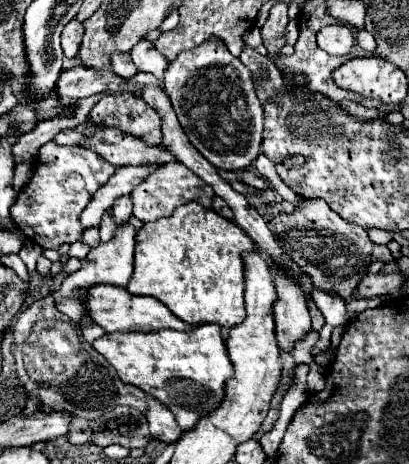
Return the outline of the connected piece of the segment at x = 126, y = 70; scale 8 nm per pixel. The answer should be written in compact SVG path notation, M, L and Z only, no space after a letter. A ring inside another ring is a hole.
M114 53L114 57L112 57L112 71L118 77L132 79L136 75L136 67L134 67L134 63L130 59L130 53Z

